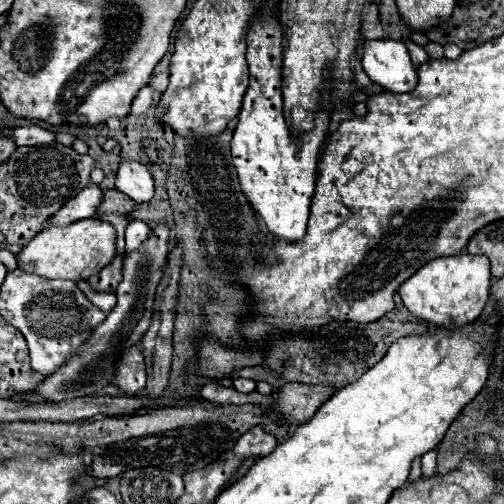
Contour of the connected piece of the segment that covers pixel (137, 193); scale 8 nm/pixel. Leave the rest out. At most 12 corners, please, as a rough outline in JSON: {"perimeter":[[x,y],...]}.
{"perimeter":[[139,161],[119,163],[115,187],[137,203],[153,197],[153,177]]}

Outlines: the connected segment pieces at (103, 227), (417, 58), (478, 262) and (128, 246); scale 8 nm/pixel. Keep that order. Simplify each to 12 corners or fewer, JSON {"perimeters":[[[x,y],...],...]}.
{"perimeters":[[[97,217],[43,229],[17,265],[49,279],[87,279],[115,257]],[[410,39],[404,41],[415,66],[427,61],[423,47]],[[483,255],[437,257],[401,287],[403,305],[445,329],[489,299]],[[131,219],[125,229],[125,253],[139,251],[149,237],[143,221]]]}

